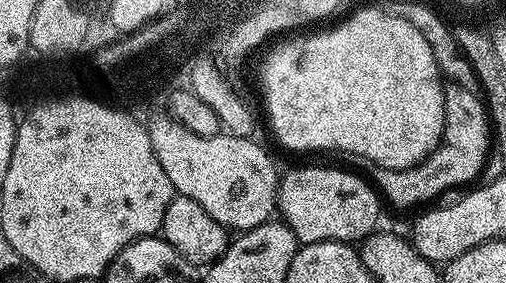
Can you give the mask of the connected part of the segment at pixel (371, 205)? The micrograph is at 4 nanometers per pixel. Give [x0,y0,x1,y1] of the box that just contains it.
[278,167,380,244]

